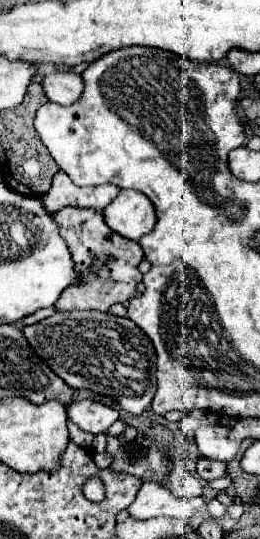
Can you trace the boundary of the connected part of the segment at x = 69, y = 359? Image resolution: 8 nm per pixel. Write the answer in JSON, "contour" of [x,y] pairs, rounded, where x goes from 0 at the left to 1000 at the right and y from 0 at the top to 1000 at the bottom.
{"contour":[[[362,575],[215,579],[146,601],[92,605],[85,620],[123,649],[277,720],[323,720],[362,731],[415,735],[500,768],[546,768],[577,753],[600,727],[600,653],[569,623],[508,594]]]}

